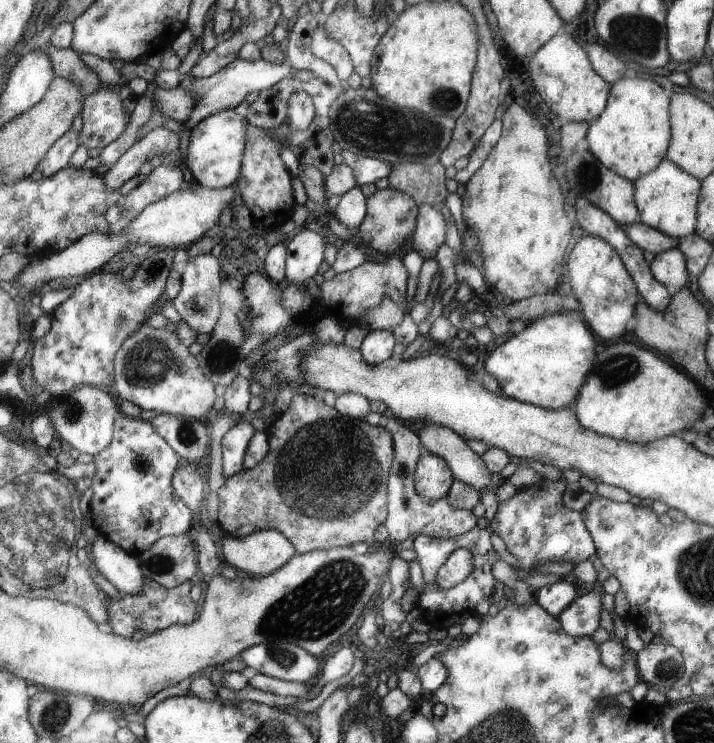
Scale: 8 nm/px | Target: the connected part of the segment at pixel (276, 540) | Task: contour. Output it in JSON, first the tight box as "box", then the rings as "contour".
{"box":[222,529,297,577],"contour":[[[273,529],[260,530],[240,539],[226,535],[222,540],[226,561],[250,577],[272,575],[297,554],[291,541]]]}

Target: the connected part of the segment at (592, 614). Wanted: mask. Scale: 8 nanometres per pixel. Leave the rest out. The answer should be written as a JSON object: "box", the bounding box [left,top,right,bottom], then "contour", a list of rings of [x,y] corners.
{"box":[557,590,603,637],"contour":[[[602,590],[580,594],[557,618],[564,633],[572,637],[591,637],[600,627],[603,610]]]}

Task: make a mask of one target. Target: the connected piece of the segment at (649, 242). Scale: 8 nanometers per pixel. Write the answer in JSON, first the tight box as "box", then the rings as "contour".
{"box":[622,222,681,255],"contour":[[[640,222],[623,225],[622,227],[628,238],[635,242],[638,248],[652,252],[655,255],[676,248],[681,241],[678,238],[670,238],[668,234]]]}

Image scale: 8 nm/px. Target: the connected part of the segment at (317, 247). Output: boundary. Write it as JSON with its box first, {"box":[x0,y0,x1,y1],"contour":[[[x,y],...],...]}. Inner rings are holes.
{"box":[285,228,325,287],"contour":[[[305,228],[287,244],[285,274],[292,281],[293,287],[306,285],[306,280],[318,273],[320,262],[325,260],[324,248],[324,238]]]}

